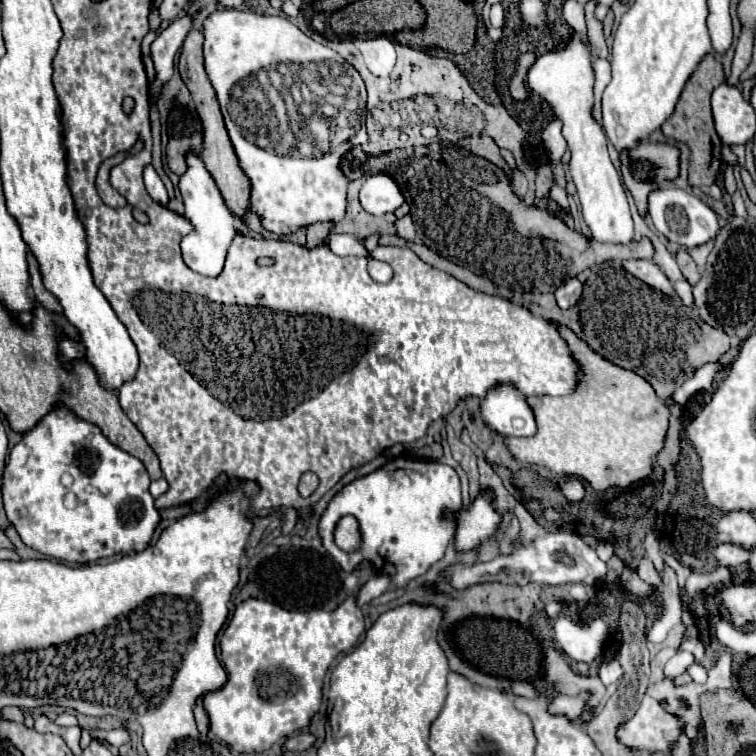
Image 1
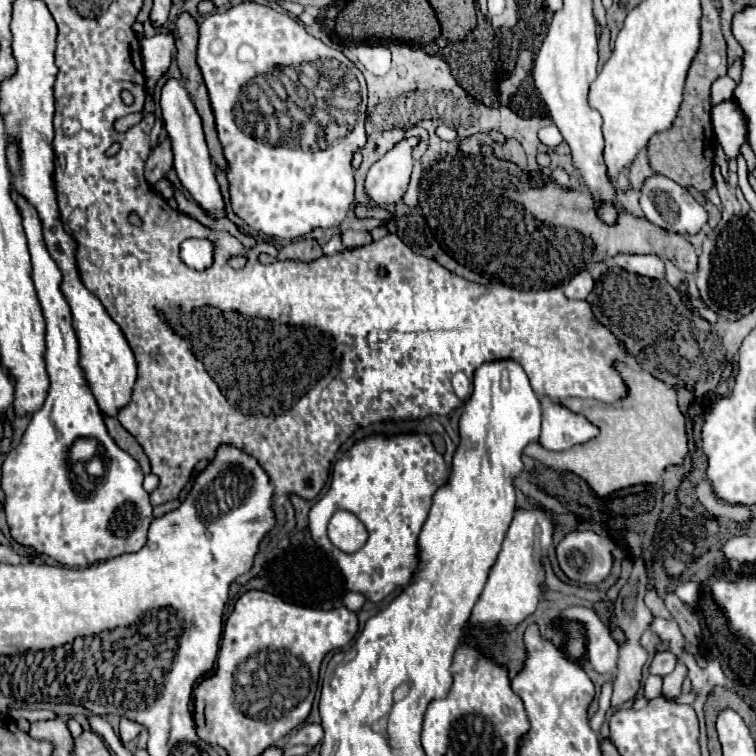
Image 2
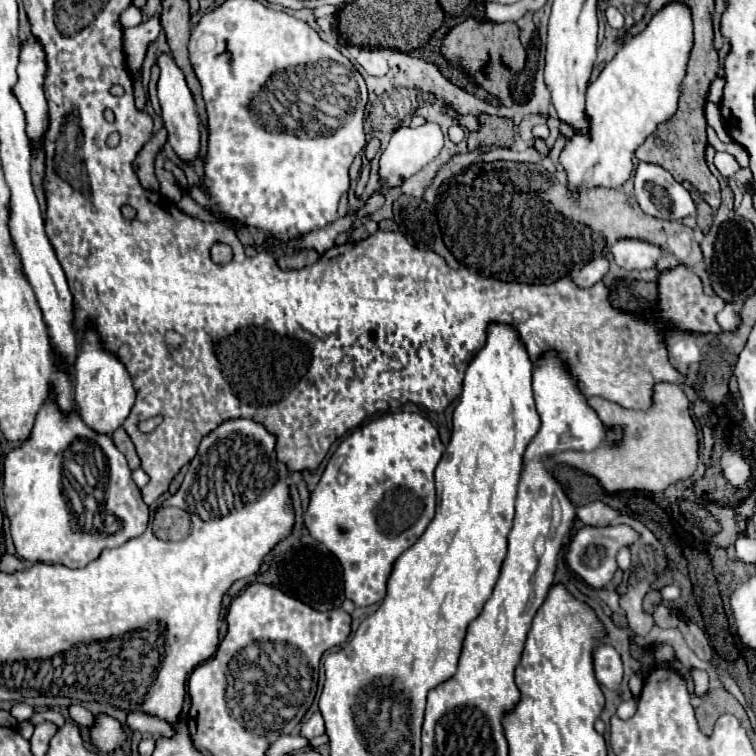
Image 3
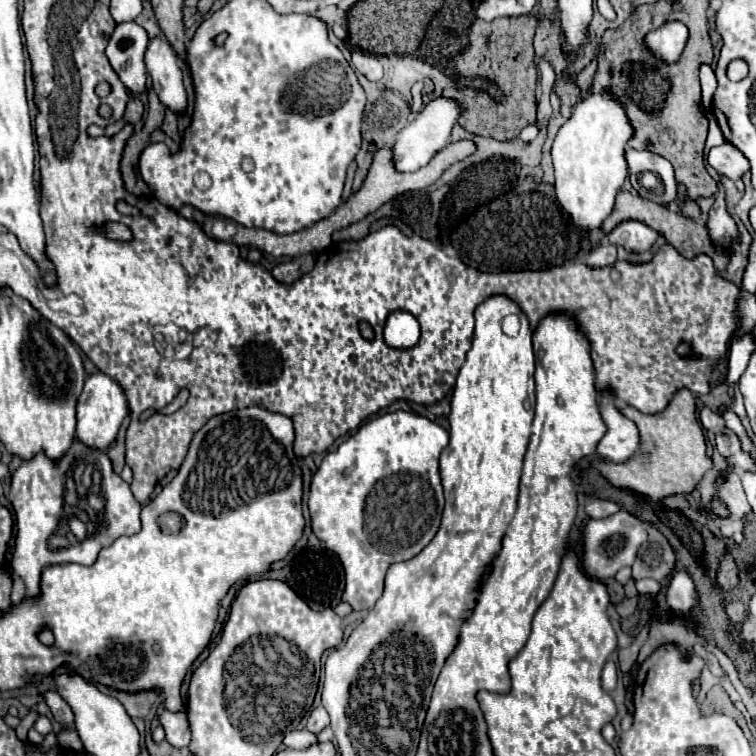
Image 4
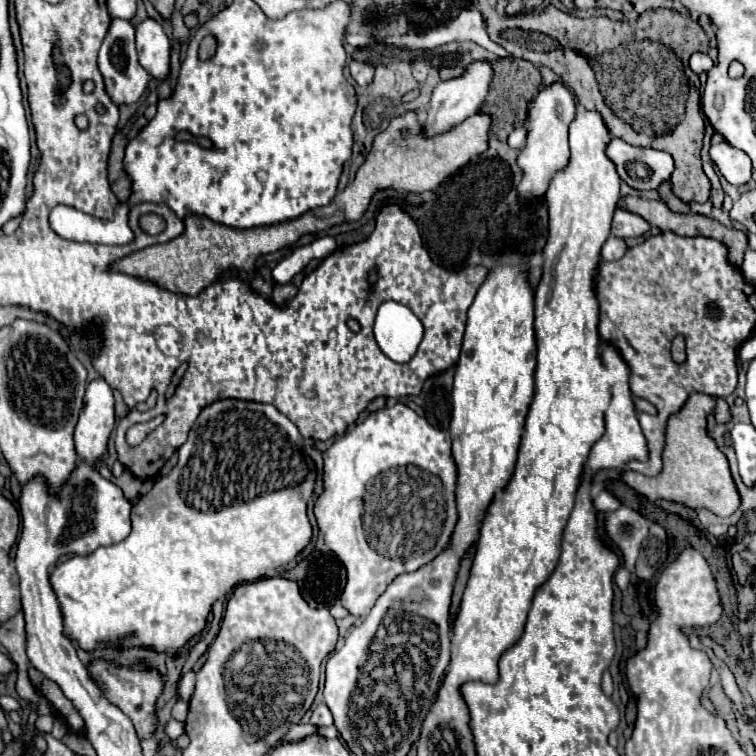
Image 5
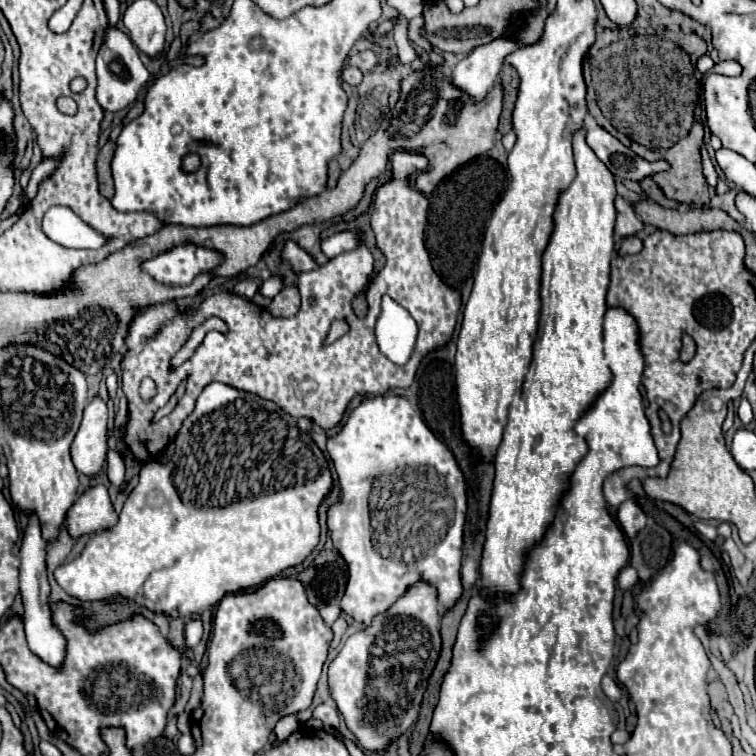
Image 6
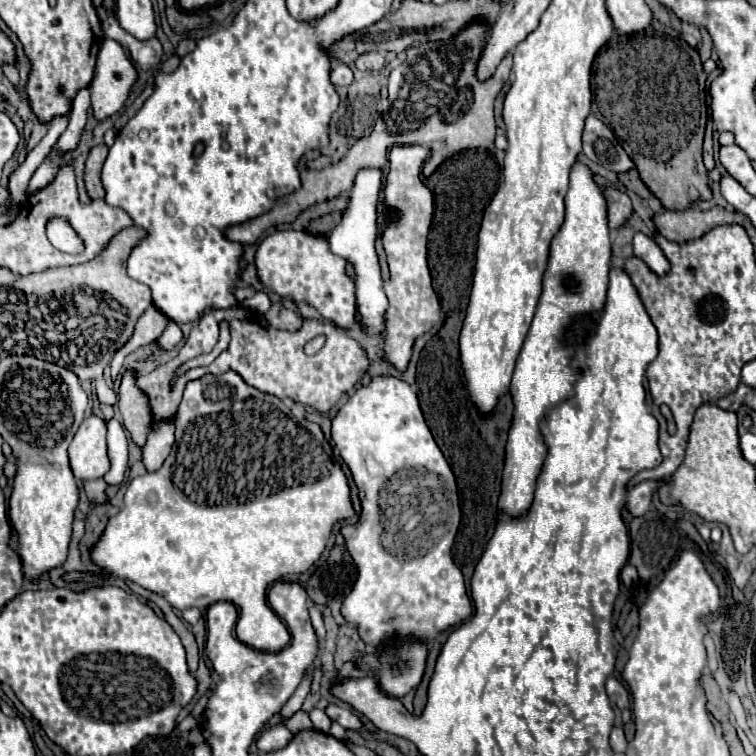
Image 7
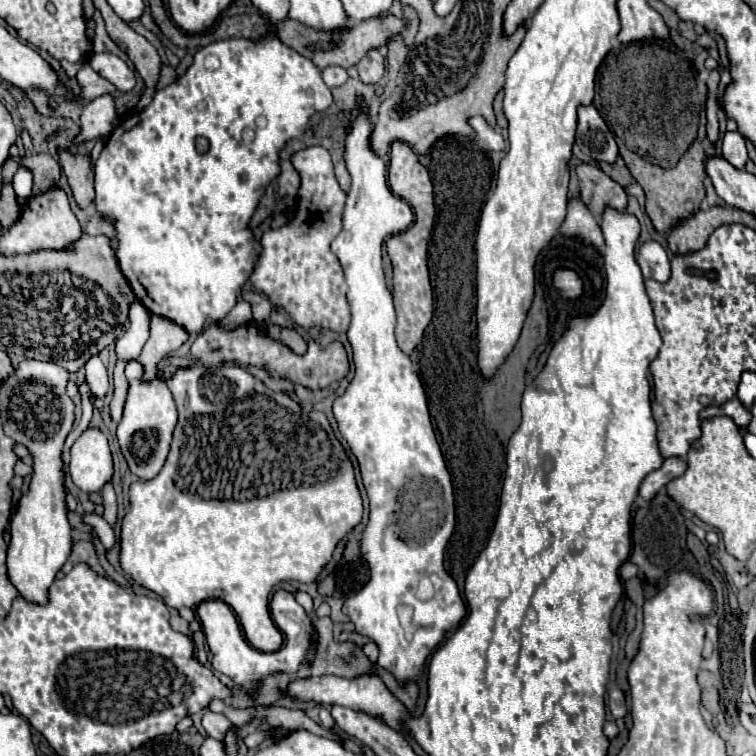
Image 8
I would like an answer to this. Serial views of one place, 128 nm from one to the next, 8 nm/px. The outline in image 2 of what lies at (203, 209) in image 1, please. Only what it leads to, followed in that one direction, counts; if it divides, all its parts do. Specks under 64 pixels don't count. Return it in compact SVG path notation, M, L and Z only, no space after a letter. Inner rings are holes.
M168 78L168 82L162 86L162 94L160 94L160 108L162 108L162 122L164 128L172 140L172 152L174 152L174 168L176 174L182 182L182 186L192 194L192 198L204 208L208 210L214 218L222 218L224 214L224 202L222 202L222 194L218 188L218 182L214 178L214 166L208 154L208 146L204 140L204 132L202 132L202 122L200 116L194 108L194 102L188 94L188 90L182 86L182 82L178 82L176 78ZM190 238L190 240L184 240L180 246L182 260L194 270L208 268L212 264L212 252L214 252L214 246L210 244L210 240Z

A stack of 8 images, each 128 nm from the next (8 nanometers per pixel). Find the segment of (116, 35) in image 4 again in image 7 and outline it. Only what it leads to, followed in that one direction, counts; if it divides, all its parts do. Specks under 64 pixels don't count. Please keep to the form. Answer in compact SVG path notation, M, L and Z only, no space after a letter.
M104 40L92 80L92 112L98 122L110 118L124 106L134 80L136 70L124 48L114 40Z

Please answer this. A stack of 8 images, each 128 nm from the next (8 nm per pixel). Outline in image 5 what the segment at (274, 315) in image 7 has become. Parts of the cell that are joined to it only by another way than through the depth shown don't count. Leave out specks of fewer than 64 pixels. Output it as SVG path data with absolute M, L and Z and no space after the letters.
M298 274L294 280L290 280L288 284L284 284L284 286L274 286L274 296L272 296L272 302L278 306L278 308L282 308L282 306L286 306L294 296L296 296L296 292L298 292L298 286L300 286L300 280L302 280L302 276Z

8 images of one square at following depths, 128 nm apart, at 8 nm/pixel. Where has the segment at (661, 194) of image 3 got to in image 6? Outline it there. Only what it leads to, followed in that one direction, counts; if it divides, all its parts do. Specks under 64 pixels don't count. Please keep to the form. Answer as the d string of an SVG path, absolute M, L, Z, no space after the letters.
M590 114L586 116L584 126L586 126L586 144L592 148L592 152L604 162L604 166L614 176L638 182L644 176L650 176L654 172L662 172L668 168L668 164L664 160L646 162L640 156L636 156L618 138L614 138L610 132L606 132Z

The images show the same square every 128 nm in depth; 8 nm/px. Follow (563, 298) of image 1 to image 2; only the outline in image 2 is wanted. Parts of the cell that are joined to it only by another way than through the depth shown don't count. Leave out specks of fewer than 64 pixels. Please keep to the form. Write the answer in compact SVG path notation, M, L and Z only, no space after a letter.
M582 270L578 272L566 286L564 286L564 292L568 298L574 298L574 300L584 300L594 288L594 278L588 270Z

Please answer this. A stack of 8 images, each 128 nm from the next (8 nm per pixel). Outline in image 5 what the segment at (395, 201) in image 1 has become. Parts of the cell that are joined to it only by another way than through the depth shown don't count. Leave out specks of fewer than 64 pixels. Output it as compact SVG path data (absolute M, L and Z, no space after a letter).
M478 58L478 60L472 60L462 70L460 76L450 78L450 80L442 80L432 92L428 114L426 114L426 120L424 120L424 134L436 136L438 132L446 132L446 128L452 128L454 124L460 124L468 116L476 114L484 104L484 98L488 94L490 84L492 84L492 76L494 76L492 64L486 58Z

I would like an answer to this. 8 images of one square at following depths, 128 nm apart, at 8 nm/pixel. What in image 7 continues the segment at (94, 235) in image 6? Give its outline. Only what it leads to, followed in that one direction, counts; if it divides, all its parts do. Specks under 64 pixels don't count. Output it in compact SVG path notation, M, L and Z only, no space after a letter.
M51 218L48 224L48 240L63 252L80 253L84 250L84 245L73 228L62 218Z

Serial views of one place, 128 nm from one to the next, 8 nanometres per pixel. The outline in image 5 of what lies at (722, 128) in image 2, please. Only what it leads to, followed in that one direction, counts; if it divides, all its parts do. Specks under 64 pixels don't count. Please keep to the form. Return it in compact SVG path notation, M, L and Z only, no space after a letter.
M720 142L710 148L710 158L730 184L744 186L752 180L752 162L742 150Z

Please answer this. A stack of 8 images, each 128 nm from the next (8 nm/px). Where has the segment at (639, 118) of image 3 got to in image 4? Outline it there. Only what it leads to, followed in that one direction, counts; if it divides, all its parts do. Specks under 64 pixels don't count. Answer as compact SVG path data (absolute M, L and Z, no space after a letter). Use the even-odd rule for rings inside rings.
M670 22L654 32L648 32L646 46L658 62L676 62L688 40L688 28L682 22ZM590 94L586 100L578 102L570 120L560 128L560 132L554 140L554 146L552 146L554 176L556 176L554 190L556 190L558 204L570 216L572 224L576 224L580 230L584 230L584 232L596 230L610 216L610 212L614 208L614 198L616 198L622 182L628 176L626 160L624 160L622 152L624 152L624 146L630 136L632 136L632 126L628 124L628 118L626 118L622 106L610 94Z

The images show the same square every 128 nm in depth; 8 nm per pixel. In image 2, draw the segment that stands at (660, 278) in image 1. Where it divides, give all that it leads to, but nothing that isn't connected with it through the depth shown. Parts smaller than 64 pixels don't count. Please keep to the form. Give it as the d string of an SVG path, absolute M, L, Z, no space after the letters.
M616 254L614 262L626 272L648 278L660 278L664 274L664 262L654 254Z

